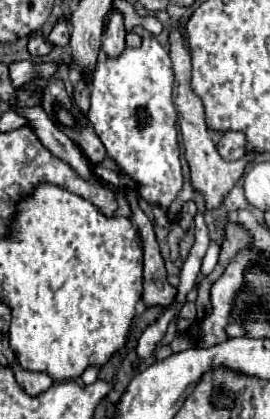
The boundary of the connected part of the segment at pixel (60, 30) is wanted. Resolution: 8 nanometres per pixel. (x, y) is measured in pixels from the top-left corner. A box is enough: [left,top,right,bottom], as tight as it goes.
[47,19,69,47]

